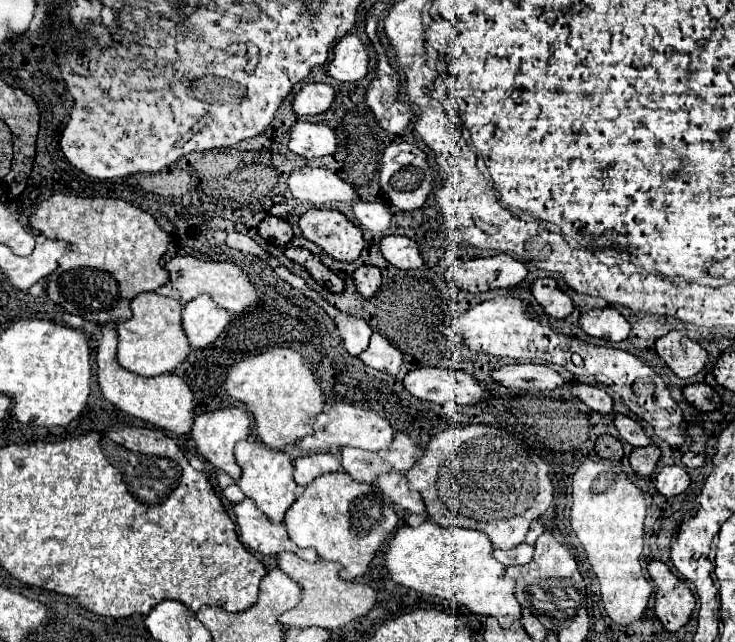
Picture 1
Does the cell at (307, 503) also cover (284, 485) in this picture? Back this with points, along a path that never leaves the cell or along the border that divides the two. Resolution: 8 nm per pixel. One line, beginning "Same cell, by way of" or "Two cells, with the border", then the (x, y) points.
Two cells, with the border (283, 522), (287, 509), (291, 507), (291, 505), (293, 505), (293, 503), (298, 499), (300, 491)

